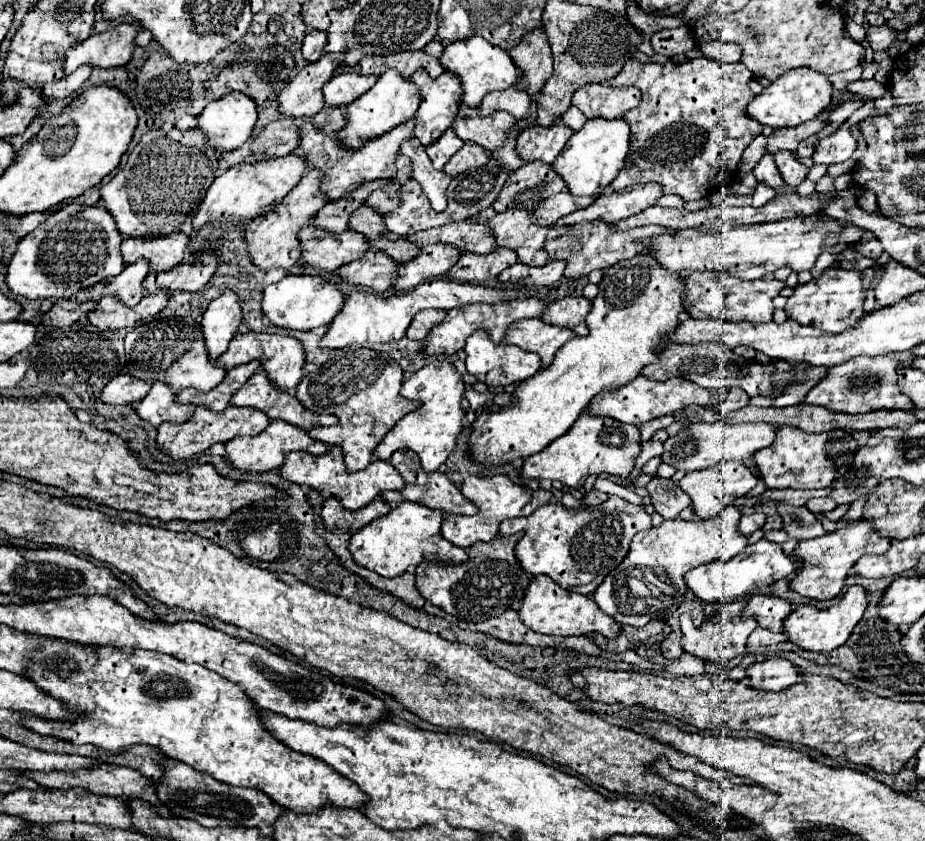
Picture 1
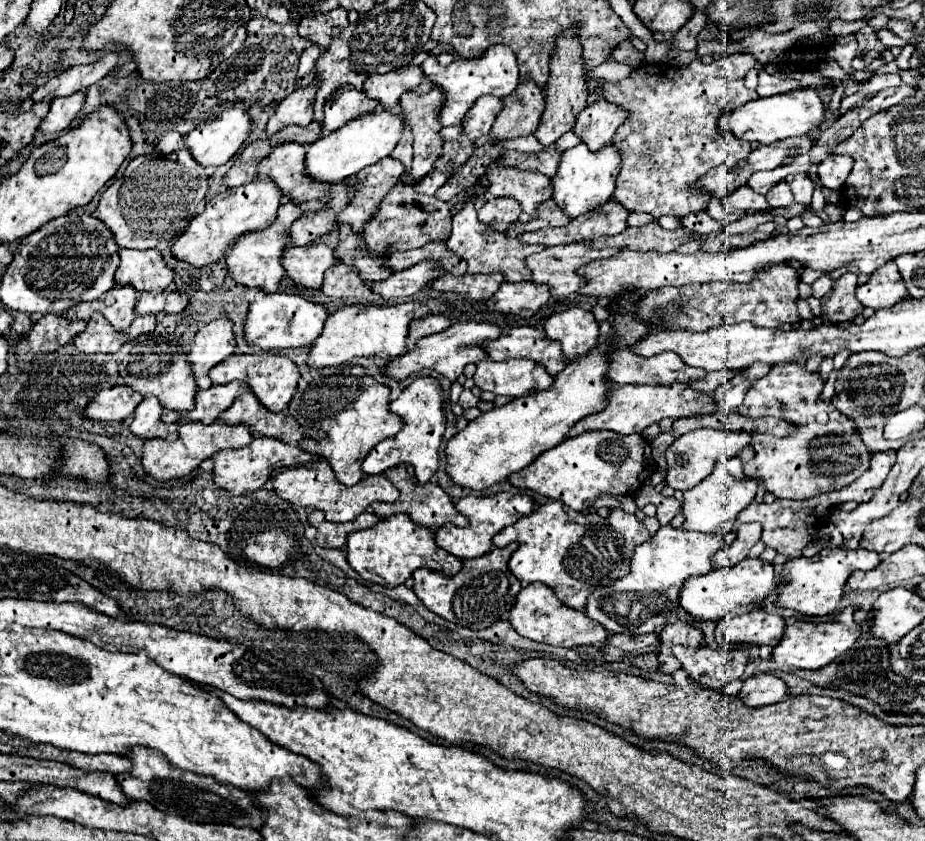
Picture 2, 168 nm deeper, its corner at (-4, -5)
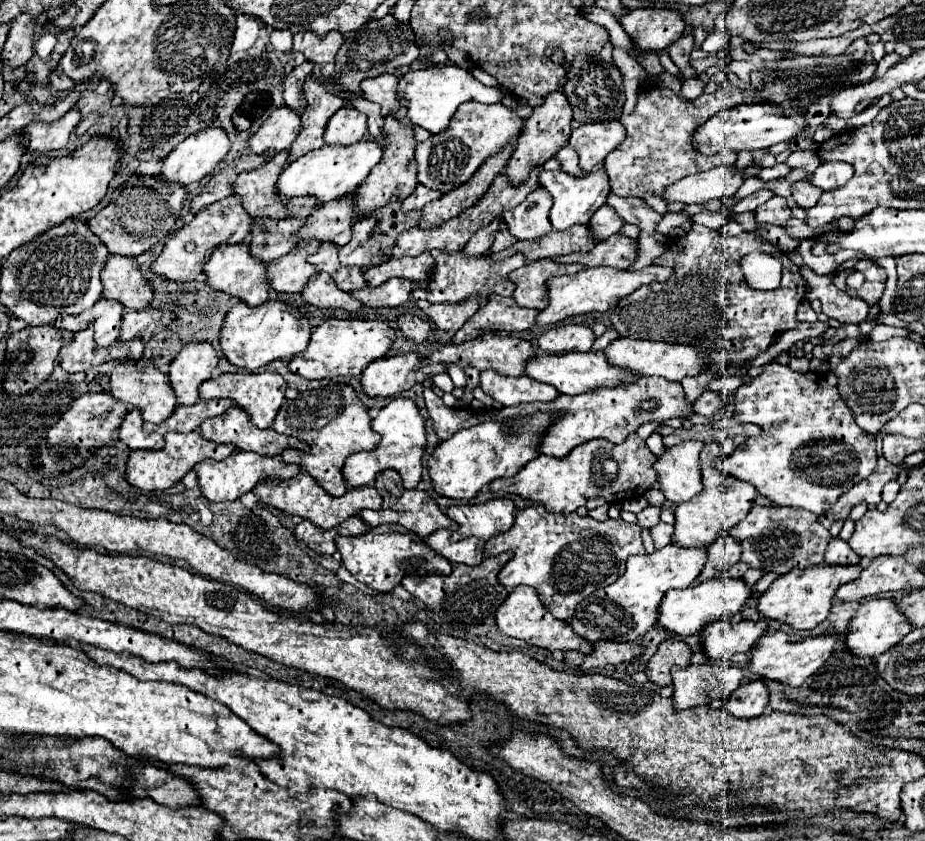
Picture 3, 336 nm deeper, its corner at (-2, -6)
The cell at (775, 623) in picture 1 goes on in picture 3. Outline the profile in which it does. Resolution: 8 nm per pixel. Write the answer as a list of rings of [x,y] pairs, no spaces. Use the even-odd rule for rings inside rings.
[[[715,621],[703,631],[703,649],[713,661],[729,661],[739,651],[751,651],[765,633],[767,621]]]

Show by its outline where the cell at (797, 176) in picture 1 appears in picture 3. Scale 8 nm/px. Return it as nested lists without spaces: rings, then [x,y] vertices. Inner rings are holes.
[[[801,179],[801,181],[793,183],[793,185],[791,185],[791,191],[793,191],[793,199],[795,199],[797,205],[803,207],[803,209],[813,207],[813,205],[819,201],[821,193],[823,193],[821,189],[813,187],[807,179]]]

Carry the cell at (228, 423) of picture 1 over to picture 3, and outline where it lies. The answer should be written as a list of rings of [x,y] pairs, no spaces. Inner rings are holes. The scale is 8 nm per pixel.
[[[191,431],[191,433],[165,433],[165,447],[163,449],[153,449],[153,451],[131,451],[129,461],[127,461],[127,481],[133,487],[139,487],[143,491],[165,491],[171,485],[175,485],[177,481],[181,481],[185,477],[185,473],[189,473],[195,463],[201,463],[205,459],[225,459],[229,455],[233,455],[233,447],[225,445],[225,443],[213,443],[209,439],[205,439],[199,431]]]

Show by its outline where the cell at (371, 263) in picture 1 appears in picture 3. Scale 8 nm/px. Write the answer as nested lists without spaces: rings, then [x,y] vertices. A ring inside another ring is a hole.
[[[323,271],[315,273],[305,289],[303,289],[303,297],[307,303],[315,305],[315,307],[331,307],[331,309],[345,309],[349,313],[355,313],[361,307],[359,299],[353,299],[351,293],[345,293],[337,287],[337,283],[333,283],[333,279],[329,279],[329,275],[325,275]]]

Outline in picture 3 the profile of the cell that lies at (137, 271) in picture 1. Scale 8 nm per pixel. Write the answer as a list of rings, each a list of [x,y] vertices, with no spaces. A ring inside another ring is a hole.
[[[99,299],[91,309],[79,313],[79,315],[63,315],[61,327],[67,331],[81,331],[89,323],[95,329],[95,343],[97,347],[109,347],[117,341],[119,329],[123,319],[123,307],[117,301]]]

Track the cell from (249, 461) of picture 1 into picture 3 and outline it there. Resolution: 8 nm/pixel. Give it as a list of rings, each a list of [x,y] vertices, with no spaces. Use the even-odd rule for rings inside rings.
[[[235,451],[235,455],[221,459],[221,461],[213,461],[213,459],[201,461],[193,469],[197,471],[201,493],[209,501],[235,501],[241,495],[245,495],[247,491],[251,491],[263,479],[269,479],[269,477],[291,479],[301,471],[299,465],[285,463],[281,459],[281,455],[277,455],[277,459],[265,459],[265,455],[253,455],[251,451]]]

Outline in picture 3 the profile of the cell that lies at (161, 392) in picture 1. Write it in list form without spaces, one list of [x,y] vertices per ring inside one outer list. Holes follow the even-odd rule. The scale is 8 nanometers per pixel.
[[[133,407],[127,413],[127,417],[123,419],[123,423],[119,427],[119,439],[129,449],[161,449],[165,443],[163,435],[143,431],[143,419],[141,419],[141,411],[137,411],[137,407]]]

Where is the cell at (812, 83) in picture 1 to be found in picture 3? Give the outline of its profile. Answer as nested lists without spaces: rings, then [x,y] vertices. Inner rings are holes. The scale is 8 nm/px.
[[[749,103],[721,109],[717,115],[707,119],[693,135],[693,145],[703,155],[713,155],[721,151],[755,151],[767,149],[779,141],[787,141],[797,137],[807,127],[807,117],[799,111],[793,115],[785,115],[781,105],[775,103]]]

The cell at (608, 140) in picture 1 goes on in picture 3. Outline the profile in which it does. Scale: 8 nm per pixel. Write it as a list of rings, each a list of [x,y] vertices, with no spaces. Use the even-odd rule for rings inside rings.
[[[557,169],[557,171],[541,171],[539,173],[539,181],[541,185],[553,195],[553,207],[549,211],[549,219],[551,219],[551,225],[555,231],[565,231],[569,229],[571,225],[575,223],[589,223],[591,215],[601,207],[605,205],[607,201],[607,195],[611,193],[611,187],[609,187],[609,179],[605,175],[605,169],[595,169],[583,177],[575,177],[575,175],[569,175],[567,171],[563,169]]]

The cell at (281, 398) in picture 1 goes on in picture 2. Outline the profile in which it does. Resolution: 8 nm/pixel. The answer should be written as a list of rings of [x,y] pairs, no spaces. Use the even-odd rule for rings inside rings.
[[[249,390],[243,392],[235,404],[219,416],[219,420],[225,424],[245,424],[251,428],[253,436],[261,434],[287,444],[297,444],[305,432],[305,428],[299,426],[291,416],[271,414],[269,410],[263,410],[263,406],[259,406],[259,400]]]

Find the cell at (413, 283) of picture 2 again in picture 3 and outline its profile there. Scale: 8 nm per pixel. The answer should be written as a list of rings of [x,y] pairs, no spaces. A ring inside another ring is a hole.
[[[389,279],[381,287],[363,287],[353,291],[351,295],[369,307],[397,307],[407,301],[409,293],[411,293],[411,281]]]

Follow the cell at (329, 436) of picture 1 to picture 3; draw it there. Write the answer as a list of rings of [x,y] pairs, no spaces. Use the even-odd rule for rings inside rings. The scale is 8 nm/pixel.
[[[335,381],[301,391],[295,399],[285,401],[271,427],[311,445],[311,451],[301,461],[301,467],[333,497],[341,497],[347,491],[347,483],[341,475],[345,459],[357,451],[369,451],[381,441],[381,435],[371,429],[369,409],[361,403],[357,391],[351,385],[341,385]]]

